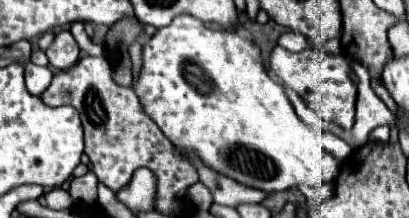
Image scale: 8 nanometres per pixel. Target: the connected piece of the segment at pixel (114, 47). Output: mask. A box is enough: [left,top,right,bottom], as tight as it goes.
[105,16,149,68]

